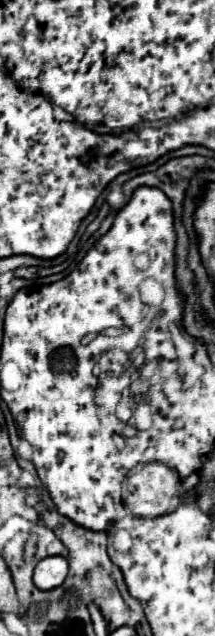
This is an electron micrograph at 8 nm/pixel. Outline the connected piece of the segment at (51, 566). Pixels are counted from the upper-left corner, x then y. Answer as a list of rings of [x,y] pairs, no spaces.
[[[44,557],[34,569],[34,585],[42,591],[54,589],[62,585],[68,575],[68,561],[66,557]]]

